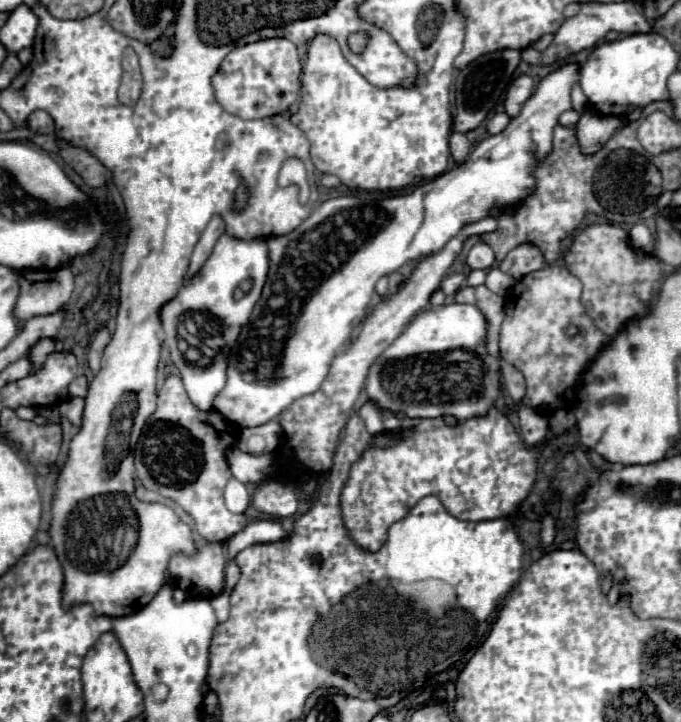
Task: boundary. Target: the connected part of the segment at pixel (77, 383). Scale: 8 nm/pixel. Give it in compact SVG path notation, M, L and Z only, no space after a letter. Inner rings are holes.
M81 376L81 378L75 378L75 380L71 382L71 386L69 386L68 393L70 397L85 398L87 395L87 389L87 380L85 380L85 376Z

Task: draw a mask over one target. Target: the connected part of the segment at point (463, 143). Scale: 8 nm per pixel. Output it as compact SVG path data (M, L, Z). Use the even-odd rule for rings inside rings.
M453 132L451 134L451 154L453 154L453 158L461 164L467 156L469 156L469 152L471 152L471 142L467 140L467 136L465 134L461 134L461 132Z

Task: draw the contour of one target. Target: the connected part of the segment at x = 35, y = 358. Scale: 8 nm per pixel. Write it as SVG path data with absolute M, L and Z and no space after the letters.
M43 338L41 342L37 342L37 344L31 348L31 354L29 354L29 358L31 358L31 362L33 362L33 368L39 368L53 350L55 350L55 340Z

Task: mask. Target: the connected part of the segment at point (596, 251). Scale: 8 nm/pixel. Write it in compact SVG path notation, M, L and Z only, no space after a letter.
M591 224L573 236L569 250L563 254L565 268L583 284L581 302L587 314L607 336L615 336L627 320L647 312L647 304L655 298L661 280L659 260L639 254L629 244L629 232L621 224Z

